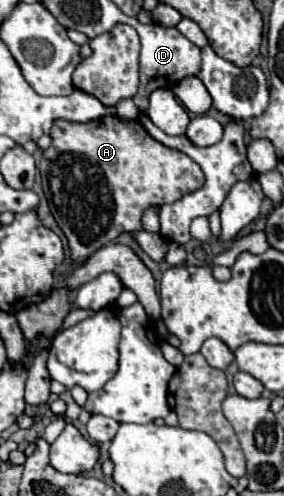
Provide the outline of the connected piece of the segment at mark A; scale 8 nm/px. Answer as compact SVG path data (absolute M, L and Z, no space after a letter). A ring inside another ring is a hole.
M117 115L89 123L57 119L49 137L51 145L39 163L43 193L69 241L75 263L83 263L119 233L139 231L141 213L149 205L173 203L205 181L193 159L155 141L137 119L123 121Z

